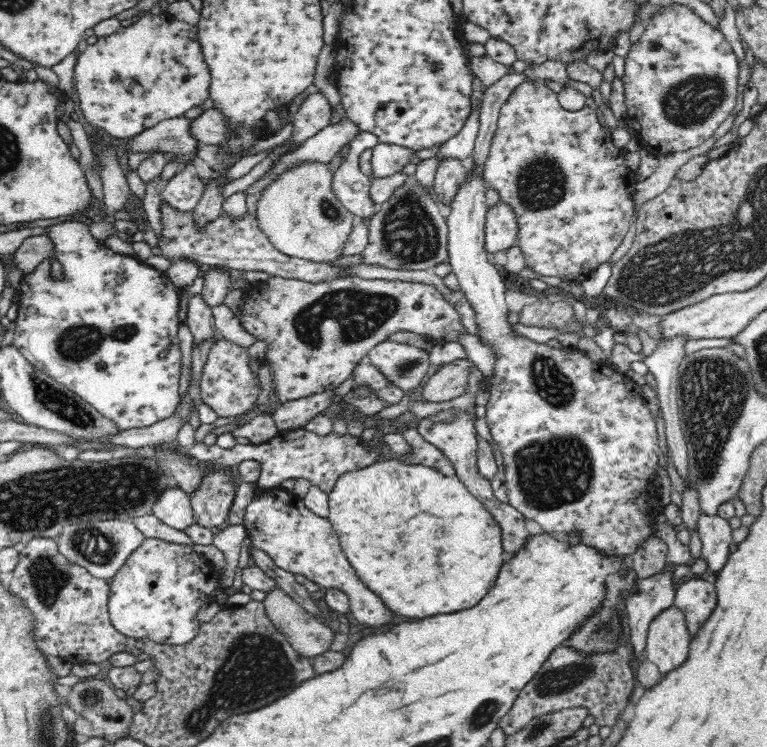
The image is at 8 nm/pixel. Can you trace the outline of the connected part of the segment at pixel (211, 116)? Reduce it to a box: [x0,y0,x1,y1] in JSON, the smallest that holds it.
[187,109,226,144]

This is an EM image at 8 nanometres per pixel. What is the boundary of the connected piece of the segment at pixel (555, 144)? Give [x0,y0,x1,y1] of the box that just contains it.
[482,82,635,280]

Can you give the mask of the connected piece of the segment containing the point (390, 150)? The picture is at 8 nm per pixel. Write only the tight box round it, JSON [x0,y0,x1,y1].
[372,143,416,178]

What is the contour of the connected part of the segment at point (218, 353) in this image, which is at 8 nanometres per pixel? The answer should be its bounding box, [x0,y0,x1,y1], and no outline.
[200,339,262,418]

